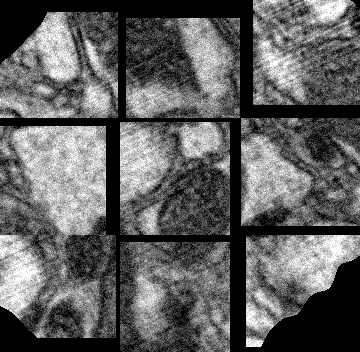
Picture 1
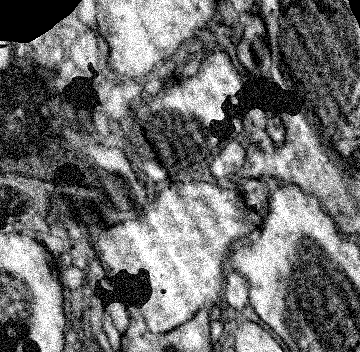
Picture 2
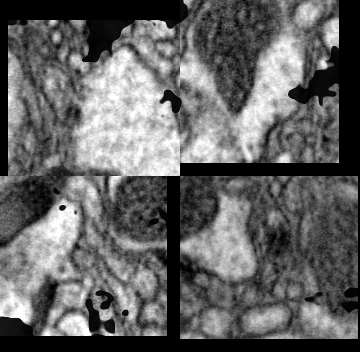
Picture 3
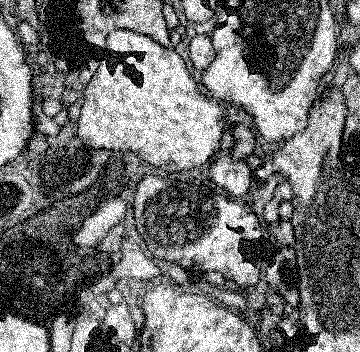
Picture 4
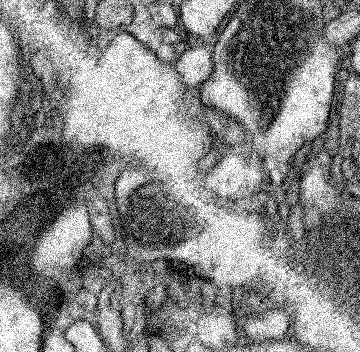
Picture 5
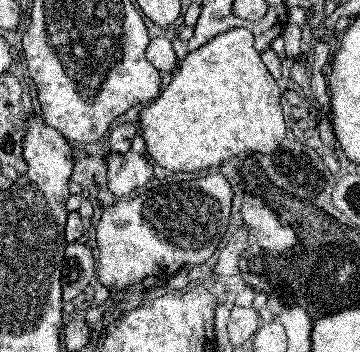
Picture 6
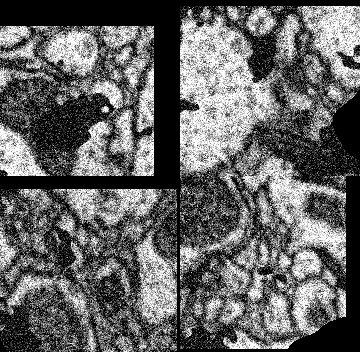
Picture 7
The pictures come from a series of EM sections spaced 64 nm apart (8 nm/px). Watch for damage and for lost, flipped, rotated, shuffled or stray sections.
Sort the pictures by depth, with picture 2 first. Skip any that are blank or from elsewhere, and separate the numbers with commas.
2, 4, 6, 1, 5, 3, 7

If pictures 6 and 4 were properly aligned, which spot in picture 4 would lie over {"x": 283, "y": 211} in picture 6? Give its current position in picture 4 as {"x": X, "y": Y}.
{"x": 76, "y": 211}

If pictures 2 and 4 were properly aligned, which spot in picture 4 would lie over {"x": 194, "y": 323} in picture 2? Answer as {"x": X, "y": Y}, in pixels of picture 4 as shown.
{"x": 153, "y": 31}

